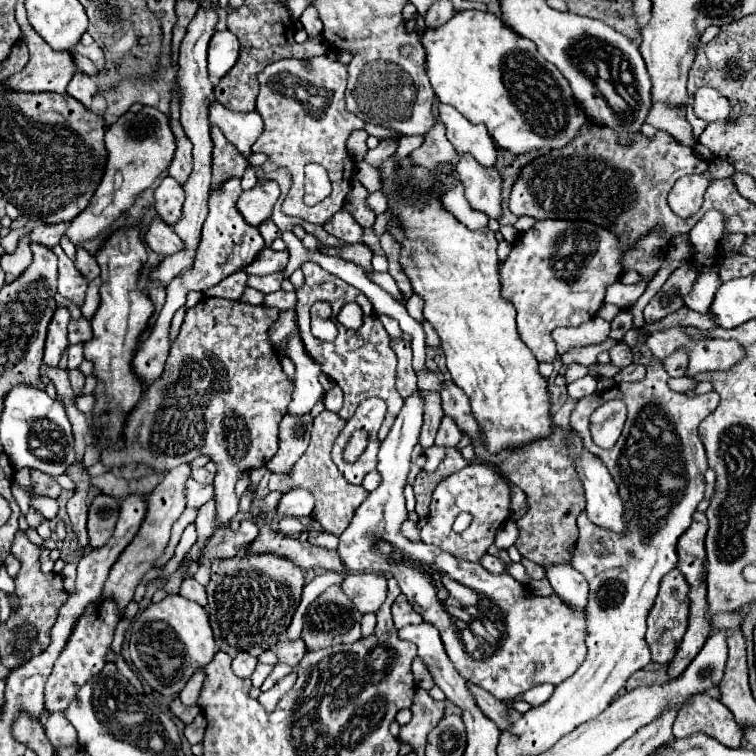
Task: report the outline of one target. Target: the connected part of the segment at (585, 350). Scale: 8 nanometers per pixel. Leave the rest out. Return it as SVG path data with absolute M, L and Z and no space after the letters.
M612 337L596 343L596 345L582 345L582 347L574 347L570 351L566 351L564 355L561 356L562 363L570 365L570 363L582 363L582 365L592 365L596 363L596 355L602 353L602 351L608 351L616 345L618 341L614 341Z

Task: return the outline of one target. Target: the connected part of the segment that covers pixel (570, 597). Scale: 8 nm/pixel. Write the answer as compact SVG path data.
M554 565L546 569L546 577L550 579L550 585L554 593L566 601L570 607L586 611L586 597L588 597L588 585L582 573L572 569L570 565Z

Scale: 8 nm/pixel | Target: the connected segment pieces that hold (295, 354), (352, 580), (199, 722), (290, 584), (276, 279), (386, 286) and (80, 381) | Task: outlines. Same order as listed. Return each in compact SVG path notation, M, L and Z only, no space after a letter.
M298 331L288 337L286 355L292 359L292 363L296 367L294 395L292 395L288 413L292 413L292 415L310 413L312 407L316 405L316 401L322 399L322 395L324 395L324 389L318 381L318 377L322 373L320 365L306 353L306 347L302 345L302 337Z
M352 573L342 581L342 591L354 599L354 607L364 615L380 609L388 587L382 573Z
M198 713L198 717L196 717L190 725L186 725L184 735L186 735L186 739L194 745L194 743L200 743L200 741L202 741L204 729L206 729L206 719L202 717L202 713Z
M240 551L232 559L214 561L212 579L206 585L206 593L210 605L210 625L220 651L230 653L230 649L238 649L258 657L262 651L274 647L292 621L292 615L300 603L302 587L304 571L292 561L272 553L248 559L244 551Z
M282 271L272 273L270 277L250 277L248 279L248 287L254 287L254 289L264 291L264 293L274 293L274 291L280 291L282 277L284 277Z
M372 271L372 273L368 273L368 277L370 277L376 285L380 285L384 291L388 291L396 301L406 303L402 291L398 289L398 285L396 285L396 281L390 277L390 273L376 273L376 271Z
M72 369L68 375L70 375L70 381L72 381L72 389L74 389L74 393L80 397L80 395L82 395L82 389L84 389L84 381L86 381L84 373L82 373L80 369Z

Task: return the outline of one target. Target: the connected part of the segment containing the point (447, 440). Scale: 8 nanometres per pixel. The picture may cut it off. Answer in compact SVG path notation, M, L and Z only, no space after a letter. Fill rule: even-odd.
M442 417L442 425L438 429L436 435L436 445L444 445L444 447L454 447L460 441L460 429L456 425L456 421L452 417Z

